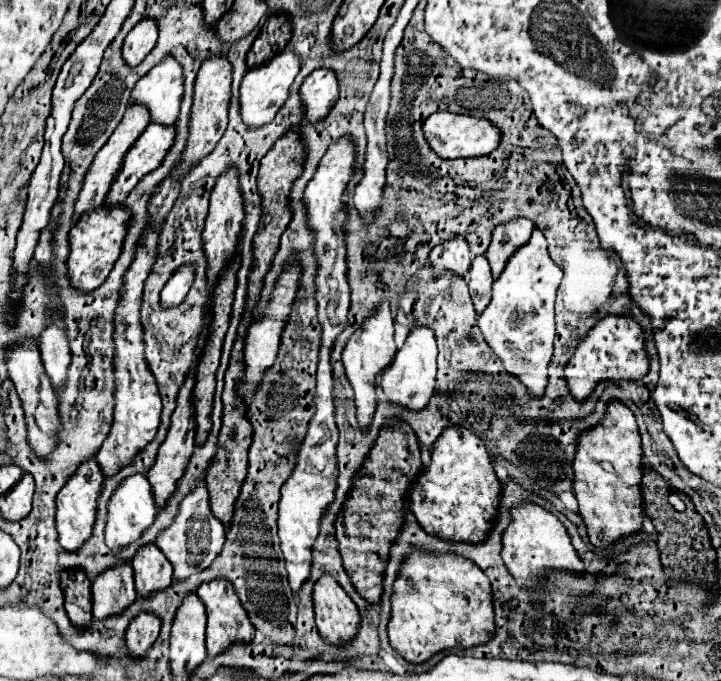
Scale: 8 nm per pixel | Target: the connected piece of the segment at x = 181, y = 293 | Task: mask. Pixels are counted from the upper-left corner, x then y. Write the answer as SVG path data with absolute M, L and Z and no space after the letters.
M192 264L180 266L162 290L162 306L168 308L178 306L186 298L192 282L194 282L194 266Z

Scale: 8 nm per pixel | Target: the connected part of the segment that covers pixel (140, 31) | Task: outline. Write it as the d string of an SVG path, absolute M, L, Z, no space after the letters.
M152 18L138 22L128 32L122 48L124 60L128 62L128 66L138 66L146 58L146 54L154 48L156 38L158 38L158 24L152 22Z

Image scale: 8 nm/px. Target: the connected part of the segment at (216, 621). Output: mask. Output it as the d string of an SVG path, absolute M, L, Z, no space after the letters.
M214 580L208 584L202 584L196 592L196 596L200 596L200 600L204 602L206 608L206 616L208 616L208 626L206 626L206 648L208 648L208 656L214 658L216 654L220 654L220 650L226 650L228 646L232 646L232 642L240 642L240 644L248 644L254 638L254 626L248 620L246 610L242 608L232 584L228 580Z

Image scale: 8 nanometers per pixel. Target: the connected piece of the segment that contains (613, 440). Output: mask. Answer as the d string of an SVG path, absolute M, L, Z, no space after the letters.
M610 402L604 422L578 438L574 458L574 494L588 528L590 544L606 548L642 530L642 442L634 414L622 402Z

